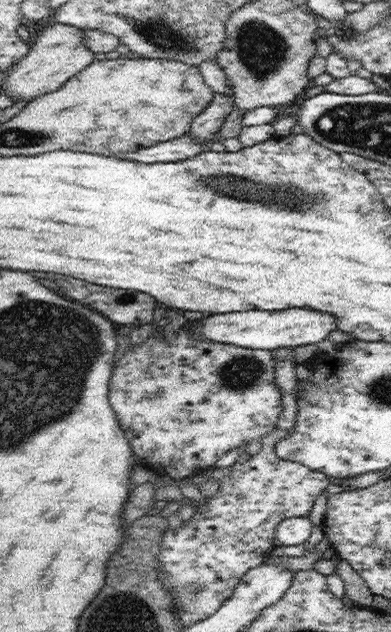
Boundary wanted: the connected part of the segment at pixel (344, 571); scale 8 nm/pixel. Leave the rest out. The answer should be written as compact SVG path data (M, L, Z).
M337 554L331 558L337 566L337 574L345 584L345 596L352 600L354 606L370 609L373 607L373 594L363 578L352 568L352 565Z

